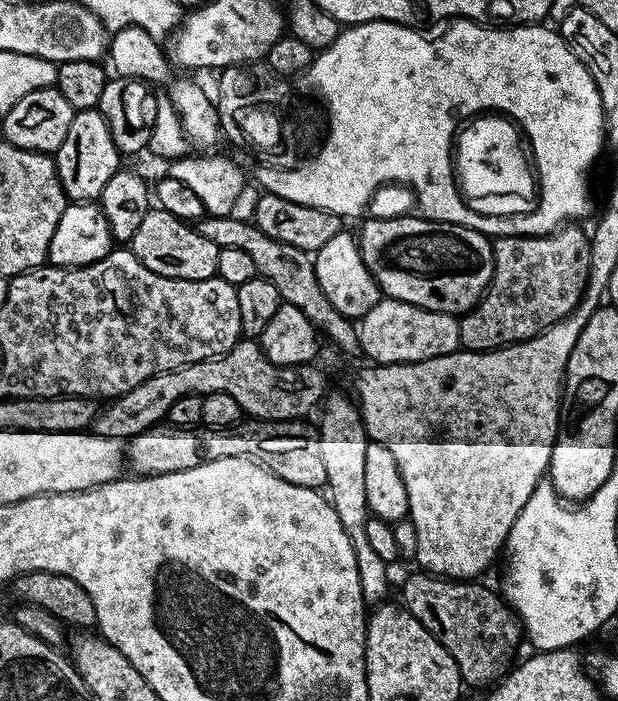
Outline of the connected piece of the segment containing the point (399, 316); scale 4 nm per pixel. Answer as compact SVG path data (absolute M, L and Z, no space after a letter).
M377 299L376 305L359 317L361 350L376 364L413 364L461 351L460 321L445 312L426 310L401 300Z

